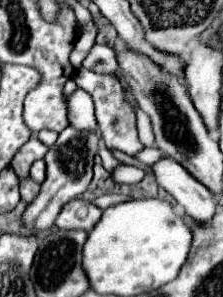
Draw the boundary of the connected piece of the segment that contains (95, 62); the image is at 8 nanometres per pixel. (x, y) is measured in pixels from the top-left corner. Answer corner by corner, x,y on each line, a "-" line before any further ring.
99,44
93,46
93,50
89,52
81,66
95,70
95,72
101,72
101,74
115,74
115,70
119,68
113,48
99,46

